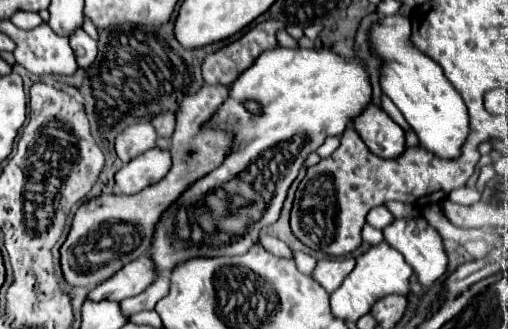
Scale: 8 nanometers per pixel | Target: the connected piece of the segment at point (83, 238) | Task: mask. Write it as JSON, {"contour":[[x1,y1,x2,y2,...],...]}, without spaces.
{"contour":[[204,85,196,97,186,97,176,113,176,129,172,135,172,169,168,175,136,195,100,195,82,203,74,215,72,229,66,243,60,249,62,255,62,273,70,285,78,287,96,287,124,265,136,261,138,257,150,253,152,235,164,213,178,197,198,181,202,175,208,175,216,169,228,153,232,153,232,133,220,129,206,129,206,123,214,117,220,105,228,99,226,85]]}

